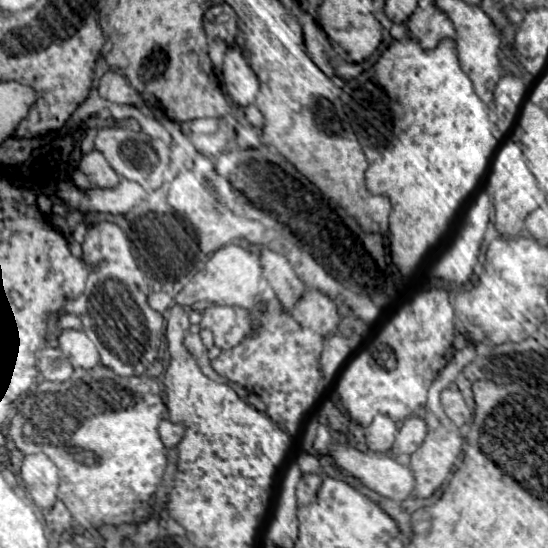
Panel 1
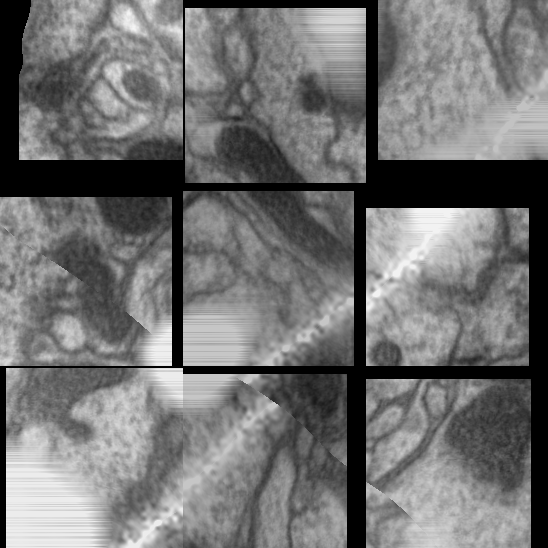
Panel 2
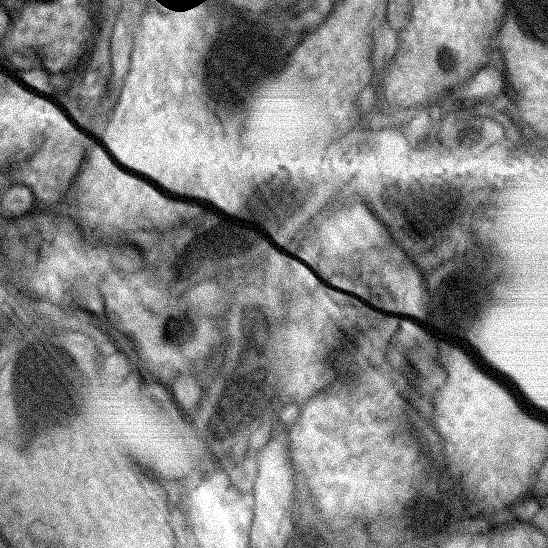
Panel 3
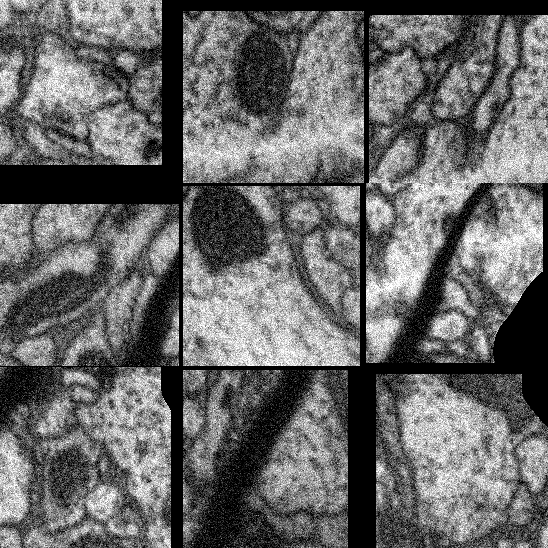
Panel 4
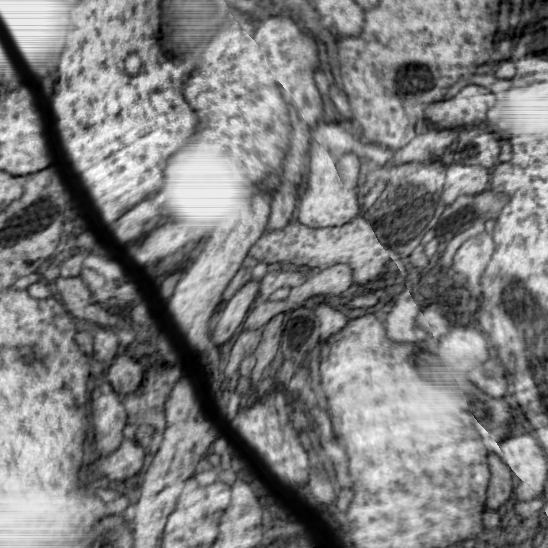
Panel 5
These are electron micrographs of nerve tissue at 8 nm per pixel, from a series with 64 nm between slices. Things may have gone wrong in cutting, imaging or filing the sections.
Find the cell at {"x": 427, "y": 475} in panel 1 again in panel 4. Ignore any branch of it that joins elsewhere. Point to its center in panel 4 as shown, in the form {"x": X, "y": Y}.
{"x": 326, "y": 275}

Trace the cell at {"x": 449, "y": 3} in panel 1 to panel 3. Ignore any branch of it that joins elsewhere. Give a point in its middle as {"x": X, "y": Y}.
{"x": 123, "y": 31}

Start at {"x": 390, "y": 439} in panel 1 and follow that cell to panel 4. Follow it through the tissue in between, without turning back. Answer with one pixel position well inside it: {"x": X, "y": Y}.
{"x": 187, "y": 420}

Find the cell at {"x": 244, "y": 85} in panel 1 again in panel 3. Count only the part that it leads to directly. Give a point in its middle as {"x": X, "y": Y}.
{"x": 384, "y": 42}

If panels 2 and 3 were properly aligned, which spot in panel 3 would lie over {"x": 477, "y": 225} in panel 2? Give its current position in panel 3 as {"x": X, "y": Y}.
{"x": 92, "y": 190}

